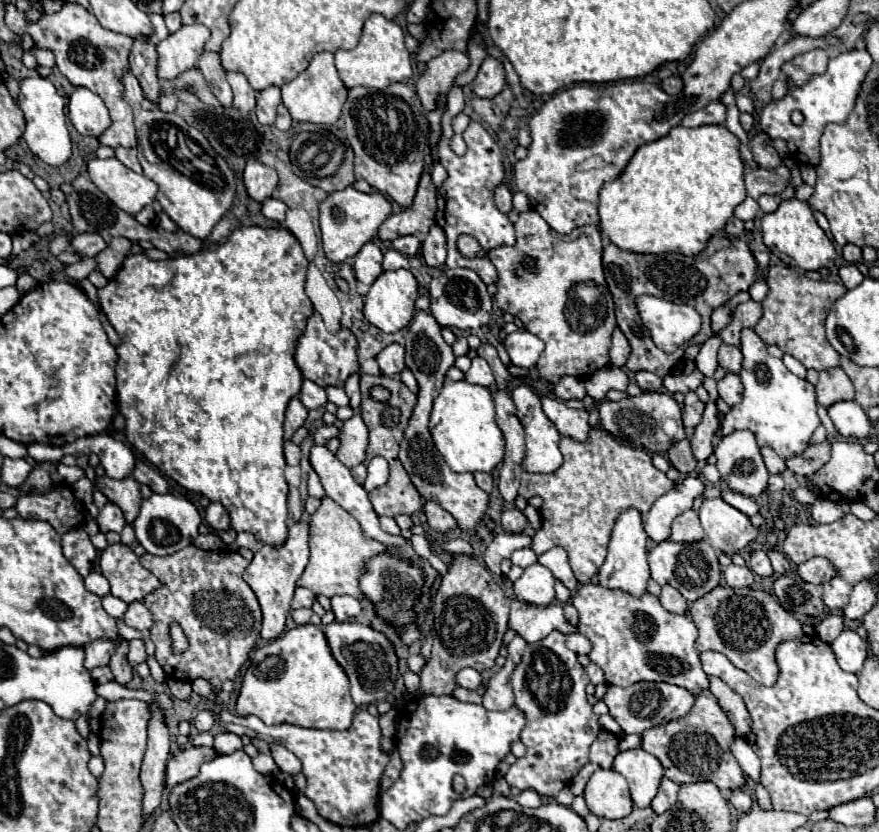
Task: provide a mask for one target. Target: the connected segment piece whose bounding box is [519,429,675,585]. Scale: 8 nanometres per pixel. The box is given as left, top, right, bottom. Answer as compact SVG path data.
M591 429L583 443L571 437L561 437L561 453L565 461L555 473L535 475L523 471L519 495L525 499L541 495L545 499L541 505L541 529L535 531L531 549L541 555L551 547L561 545L569 555L577 581L585 585L597 575L605 561L615 517L629 507L635 507L645 515L655 499L673 489L675 483L651 465L651 455L647 451L621 445L603 429Z

